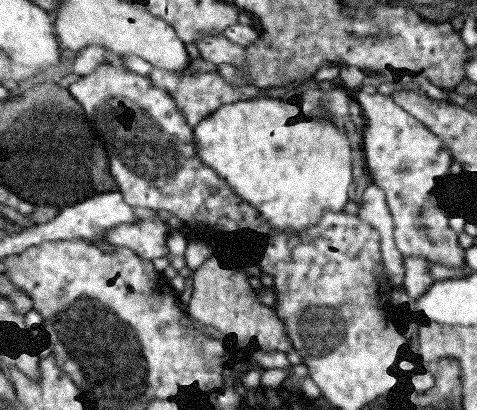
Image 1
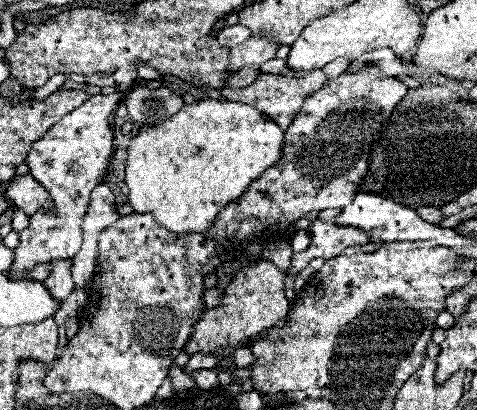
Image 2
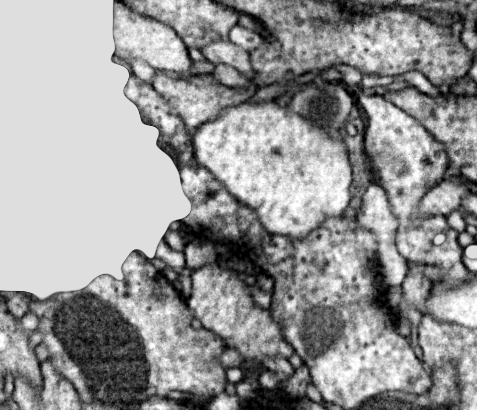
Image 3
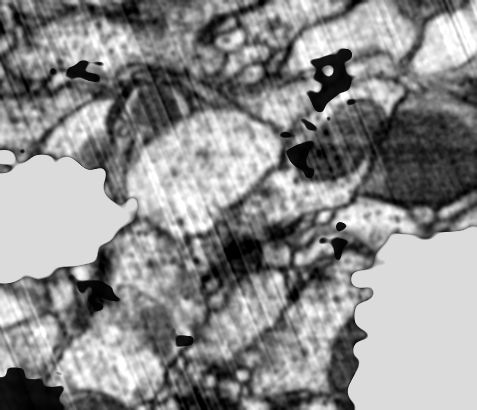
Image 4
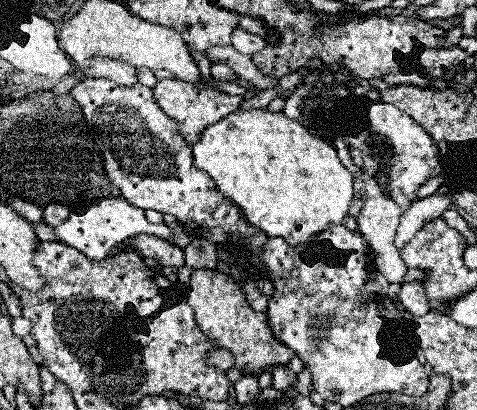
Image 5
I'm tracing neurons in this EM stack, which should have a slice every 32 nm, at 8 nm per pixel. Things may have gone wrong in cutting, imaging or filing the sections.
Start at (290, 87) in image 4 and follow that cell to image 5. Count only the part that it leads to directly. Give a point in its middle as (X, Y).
(196, 107)

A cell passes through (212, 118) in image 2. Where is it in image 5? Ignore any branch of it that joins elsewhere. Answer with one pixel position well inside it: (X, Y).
(292, 185)

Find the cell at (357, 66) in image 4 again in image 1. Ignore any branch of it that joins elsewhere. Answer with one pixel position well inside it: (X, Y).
(87, 59)

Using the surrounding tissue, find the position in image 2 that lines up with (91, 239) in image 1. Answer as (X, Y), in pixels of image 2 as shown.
(385, 239)

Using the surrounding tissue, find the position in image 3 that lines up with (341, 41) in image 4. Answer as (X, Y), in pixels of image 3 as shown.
(135, 41)

